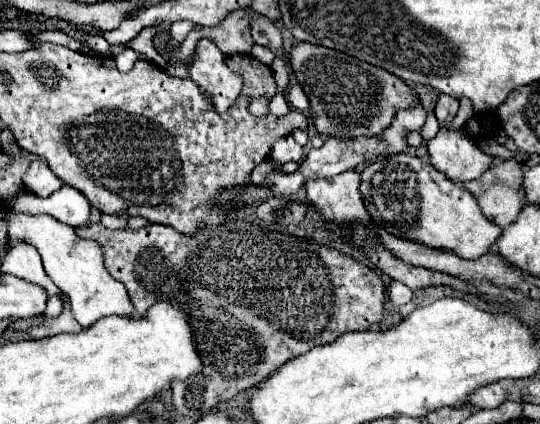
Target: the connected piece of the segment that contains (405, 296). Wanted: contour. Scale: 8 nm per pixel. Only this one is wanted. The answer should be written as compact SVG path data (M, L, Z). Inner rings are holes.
M391 281L391 283L387 285L387 297L389 297L391 305L401 307L401 305L405 305L405 303L411 301L413 291L411 291L407 285L403 285L401 281Z

